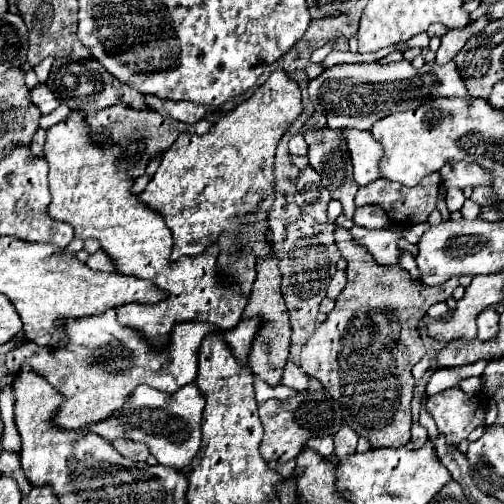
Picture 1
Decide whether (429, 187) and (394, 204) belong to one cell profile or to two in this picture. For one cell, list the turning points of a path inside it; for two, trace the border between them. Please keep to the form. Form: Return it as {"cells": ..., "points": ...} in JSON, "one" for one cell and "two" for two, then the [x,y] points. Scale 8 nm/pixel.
{"cells":"one","points":[[402,209]]}

